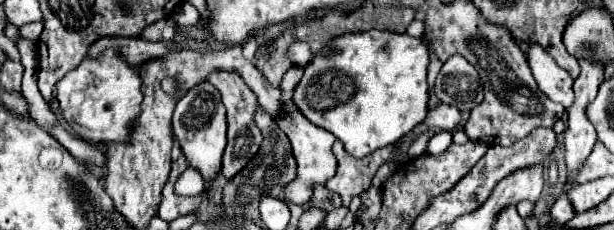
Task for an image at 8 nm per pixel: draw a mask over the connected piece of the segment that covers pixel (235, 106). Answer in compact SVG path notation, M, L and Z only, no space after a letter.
M213 70L207 76L207 82L211 82L223 98L223 104L227 108L227 122L229 122L229 130L227 130L227 146L225 146L225 154L223 154L223 176L225 178L233 178L233 174L237 174L239 170L243 170L243 166L257 154L259 150L259 142L261 142L261 134L259 128L253 122L253 112L257 106L257 98L255 94L249 90L249 86L243 82L243 78L239 76L239 72L227 72L227 70Z

